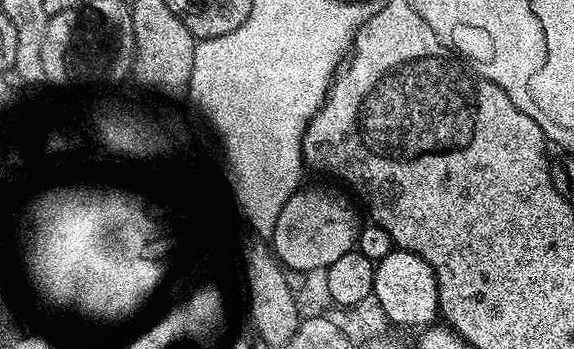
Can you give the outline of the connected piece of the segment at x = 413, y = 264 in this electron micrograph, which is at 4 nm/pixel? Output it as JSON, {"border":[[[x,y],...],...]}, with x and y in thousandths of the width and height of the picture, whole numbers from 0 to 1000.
{"border":[[[686,708],[674,742],[655,751],[650,851],[672,894],[676,923],[699,943],[746,943],[765,908],[765,834],[754,768],[730,731]]]}

